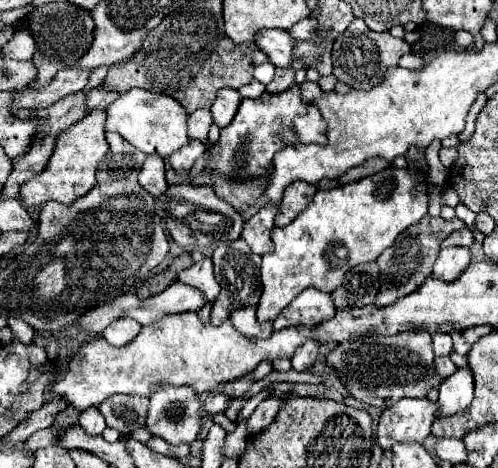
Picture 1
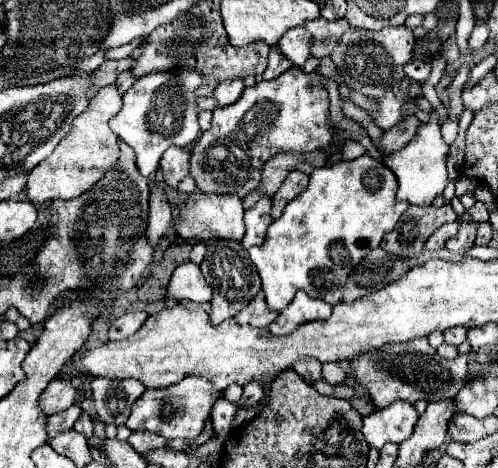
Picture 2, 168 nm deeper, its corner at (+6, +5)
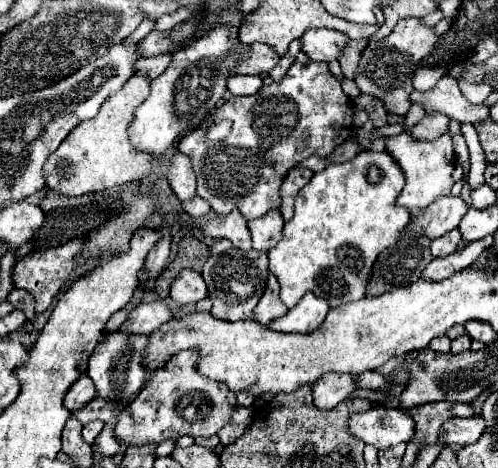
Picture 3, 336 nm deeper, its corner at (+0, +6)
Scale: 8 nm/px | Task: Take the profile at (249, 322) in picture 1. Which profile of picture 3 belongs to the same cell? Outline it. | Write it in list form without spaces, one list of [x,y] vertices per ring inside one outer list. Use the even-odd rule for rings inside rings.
[[[268,275],[266,291],[254,309],[254,321],[258,321],[260,325],[266,327],[266,325],[270,325],[270,321],[286,315],[286,311],[288,311],[286,305],[282,305],[282,301],[278,297],[278,281],[274,275]]]

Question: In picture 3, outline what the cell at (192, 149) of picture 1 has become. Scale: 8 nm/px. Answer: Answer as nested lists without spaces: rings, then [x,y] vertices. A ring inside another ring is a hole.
[[[176,153],[172,157],[166,179],[180,201],[186,201],[196,195],[196,177],[192,171],[192,163],[190,157],[186,157],[184,153]]]

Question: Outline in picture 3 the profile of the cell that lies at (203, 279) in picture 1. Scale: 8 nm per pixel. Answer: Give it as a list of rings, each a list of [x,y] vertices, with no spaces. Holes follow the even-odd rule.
[[[182,269],[182,273],[170,287],[170,297],[180,305],[196,303],[208,297],[208,287],[200,273],[196,273],[194,269]]]

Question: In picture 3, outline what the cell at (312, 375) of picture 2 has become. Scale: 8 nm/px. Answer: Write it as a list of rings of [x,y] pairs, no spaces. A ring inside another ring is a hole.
[[[324,373],[312,385],[314,405],[318,409],[332,409],[354,391],[354,375],[350,373]]]

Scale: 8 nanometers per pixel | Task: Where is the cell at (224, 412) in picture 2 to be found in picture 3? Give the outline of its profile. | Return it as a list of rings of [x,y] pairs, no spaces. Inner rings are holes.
[[[238,407],[238,409],[234,409],[230,421],[218,431],[220,443],[222,443],[222,445],[234,443],[234,441],[246,431],[246,427],[250,425],[250,421],[252,421],[252,409],[248,409],[248,407]]]

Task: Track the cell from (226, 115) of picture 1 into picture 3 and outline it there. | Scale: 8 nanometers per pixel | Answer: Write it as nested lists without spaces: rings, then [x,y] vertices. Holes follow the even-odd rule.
[[[232,75],[228,79],[228,91],[236,97],[240,95],[254,95],[262,87],[262,79],[254,75]]]

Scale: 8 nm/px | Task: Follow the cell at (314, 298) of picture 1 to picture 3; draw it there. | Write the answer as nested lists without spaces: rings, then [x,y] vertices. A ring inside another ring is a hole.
[[[306,293],[294,309],[290,309],[278,321],[272,321],[272,325],[268,327],[282,333],[312,333],[322,325],[322,321],[328,315],[328,309],[328,301],[318,299],[312,293]]]

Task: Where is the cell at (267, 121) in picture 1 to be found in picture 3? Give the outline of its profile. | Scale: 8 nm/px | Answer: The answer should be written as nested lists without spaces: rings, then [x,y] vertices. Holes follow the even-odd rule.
[[[300,53],[280,83],[264,85],[258,93],[250,97],[230,97],[222,107],[210,113],[206,121],[202,121],[198,129],[194,129],[194,133],[186,133],[186,137],[180,139],[178,149],[192,159],[198,181],[196,193],[210,203],[214,213],[224,215],[238,207],[246,219],[256,219],[268,213],[270,209],[280,207],[278,189],[284,181],[284,175],[292,167],[296,167],[300,161],[312,155],[328,157],[334,151],[334,147],[348,139],[348,135],[352,133],[352,111],[352,101],[342,93],[340,81],[330,73],[328,65],[310,61],[306,53]],[[224,119],[232,121],[230,135],[222,143],[208,143],[208,127]]]

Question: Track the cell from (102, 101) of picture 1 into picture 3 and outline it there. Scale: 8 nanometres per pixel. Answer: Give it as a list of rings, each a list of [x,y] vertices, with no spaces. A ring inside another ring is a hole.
[[[156,55],[156,57],[140,59],[140,61],[136,61],[134,71],[136,71],[136,73],[144,73],[144,75],[152,81],[152,79],[156,79],[156,77],[168,67],[170,59],[172,59],[170,55]]]

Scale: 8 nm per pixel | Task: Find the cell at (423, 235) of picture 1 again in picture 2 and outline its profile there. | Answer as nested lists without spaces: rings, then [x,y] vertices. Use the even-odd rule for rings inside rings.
[[[450,204],[410,206],[402,214],[394,230],[384,234],[384,240],[380,246],[400,258],[416,256],[424,250],[424,242],[432,236],[436,228],[440,228],[446,222],[454,222],[454,220],[458,220],[458,216]]]

